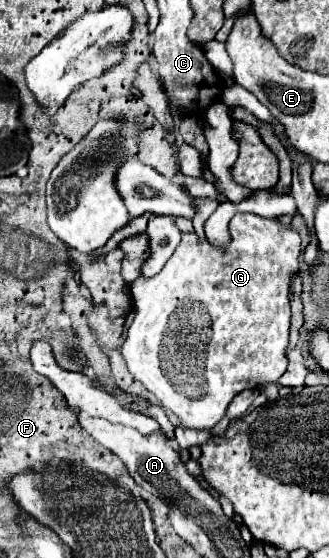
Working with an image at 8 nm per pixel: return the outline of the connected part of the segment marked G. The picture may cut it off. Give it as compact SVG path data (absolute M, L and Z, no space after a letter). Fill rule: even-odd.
M237 213L237 215L233 215L233 219L229 221L229 231L231 231L231 245L227 249L215 249L207 241L199 243L195 233L183 233L183 239L177 245L173 257L165 263L165 267L155 277L149 277L149 279L141 277L141 279L131 283L133 305L135 305L135 319L133 319L133 325L127 331L127 339L123 343L121 353L125 357L125 363L127 363L129 371L131 371L131 375L139 375L139 381L143 381L143 385L159 399L163 409L173 411L179 417L179 425L187 427L187 429L211 431L227 415L227 407L229 407L231 399L237 393L241 393L247 387L255 389L255 387L265 385L265 383L277 383L279 377L285 373L285 367L287 367L285 351L287 351L287 345L289 345L289 319L291 319L291 311L289 311L289 279L291 279L293 273L299 271L301 237L291 225L283 227L275 219L265 219L265 217L259 217L255 213ZM189 385L199 385L199 387L203 387L205 393L201 397L187 397L185 389Z

